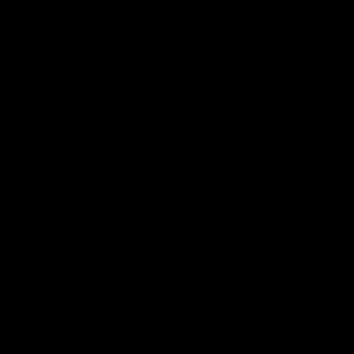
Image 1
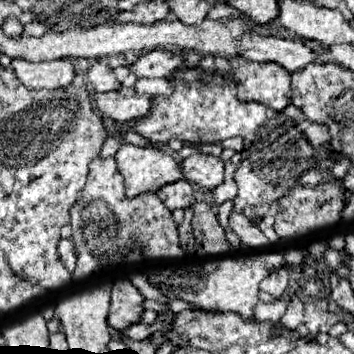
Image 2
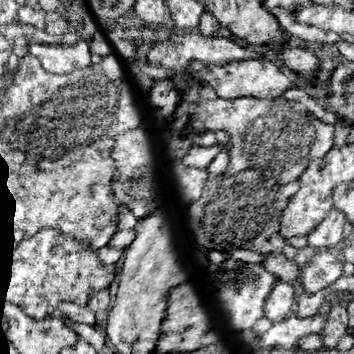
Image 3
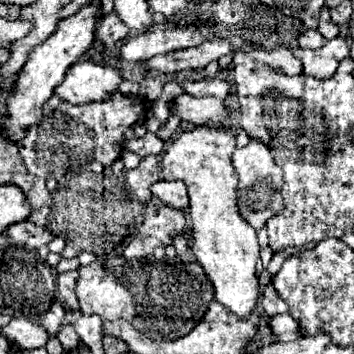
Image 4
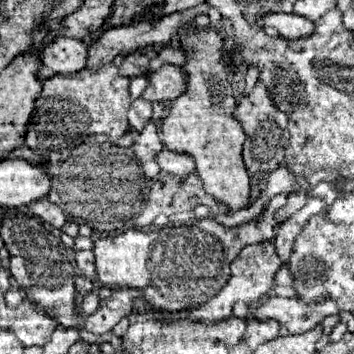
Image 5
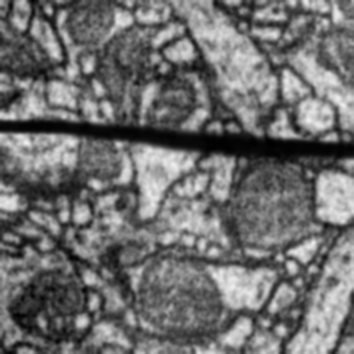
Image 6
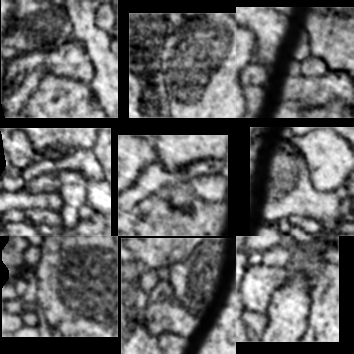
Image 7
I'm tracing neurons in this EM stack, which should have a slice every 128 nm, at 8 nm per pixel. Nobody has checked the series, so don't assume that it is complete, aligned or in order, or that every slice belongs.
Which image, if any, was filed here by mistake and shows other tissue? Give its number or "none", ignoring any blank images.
none

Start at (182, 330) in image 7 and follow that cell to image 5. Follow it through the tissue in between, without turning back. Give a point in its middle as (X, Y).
(298, 316)

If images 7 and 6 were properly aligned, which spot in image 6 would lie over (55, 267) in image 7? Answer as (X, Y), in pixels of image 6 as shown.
(10, 285)

